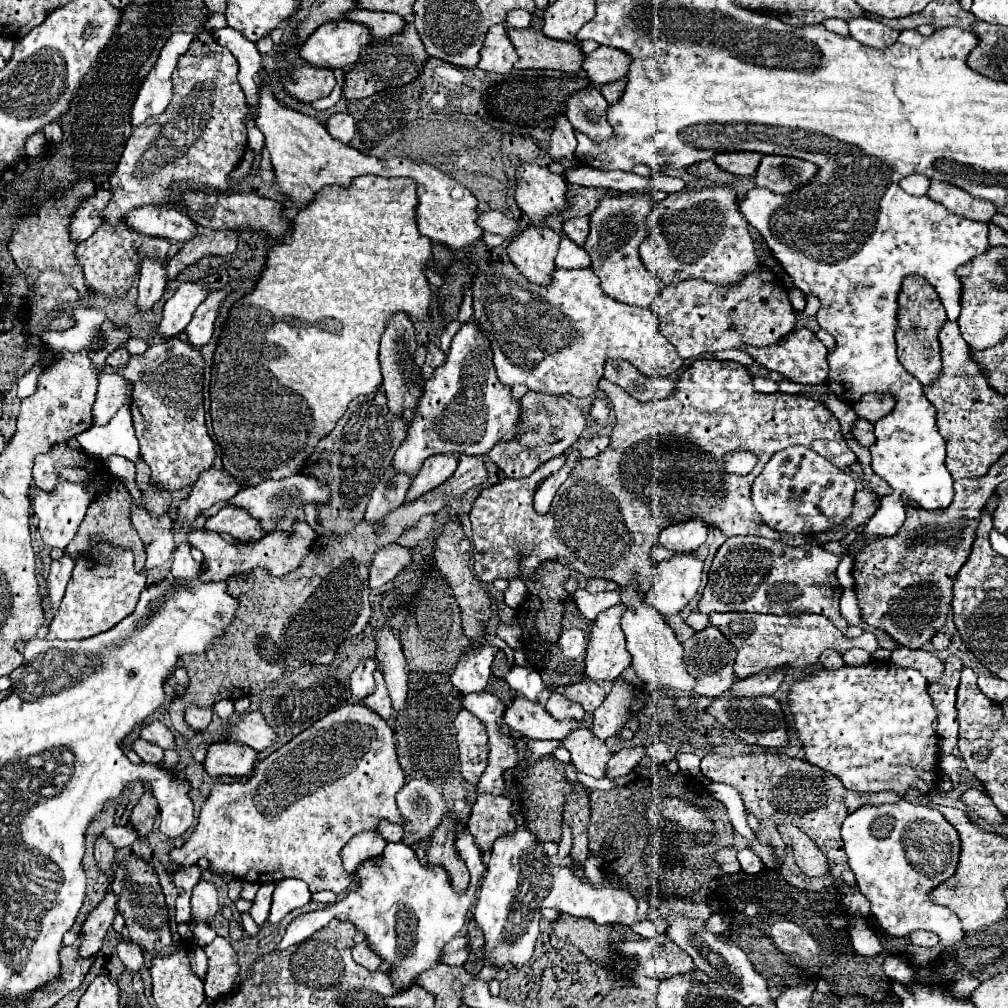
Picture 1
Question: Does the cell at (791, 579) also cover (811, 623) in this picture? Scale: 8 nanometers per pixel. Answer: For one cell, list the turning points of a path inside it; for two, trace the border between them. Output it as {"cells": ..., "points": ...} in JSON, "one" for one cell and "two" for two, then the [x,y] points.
{"cells":"two","points":[[719,613],[751,612],[775,614],[778,616],[805,613],[821,614],[829,618],[832,624],[844,636],[851,639],[859,638],[866,629]]}

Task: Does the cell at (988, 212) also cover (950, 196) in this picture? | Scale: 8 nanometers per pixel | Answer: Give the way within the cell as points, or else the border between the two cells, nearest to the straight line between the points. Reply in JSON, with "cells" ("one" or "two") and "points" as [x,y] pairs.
{"cells":"one","points":[[977,214]]}

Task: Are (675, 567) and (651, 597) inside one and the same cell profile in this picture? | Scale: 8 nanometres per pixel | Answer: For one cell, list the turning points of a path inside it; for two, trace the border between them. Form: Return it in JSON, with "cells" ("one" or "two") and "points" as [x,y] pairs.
{"cells":"one","points":[[670,590]]}

